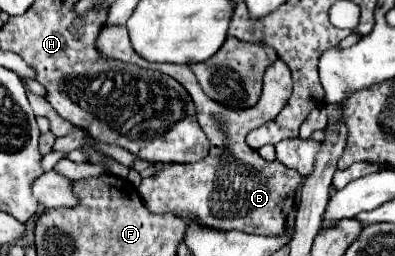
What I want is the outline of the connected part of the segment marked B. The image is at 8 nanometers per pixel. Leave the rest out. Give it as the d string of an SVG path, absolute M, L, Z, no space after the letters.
M117 24L105 26L99 34L97 48L107 58L131 62L141 68L159 70L175 78L179 84L183 84L183 88L193 98L197 120L205 130L207 138L211 140L211 150L205 160L195 164L169 164L157 176L145 178L137 188L145 206L155 214L171 212L183 222L193 220L197 224L203 224L205 228L239 230L239 232L263 234L263 236L281 234L285 228L287 214L293 208L295 194L303 184L303 176L299 176L299 172L295 170L283 168L283 164L277 160L275 162L263 160L255 150L251 150L245 144L245 136L253 128L259 128L263 122L273 120L287 104L291 96L291 86L293 86L287 64L277 60L265 70L263 94L253 108L231 110L205 96L205 92L199 88L199 82L195 80L195 74L187 64L151 64L139 58L137 52L131 48L125 26L117 26Z

